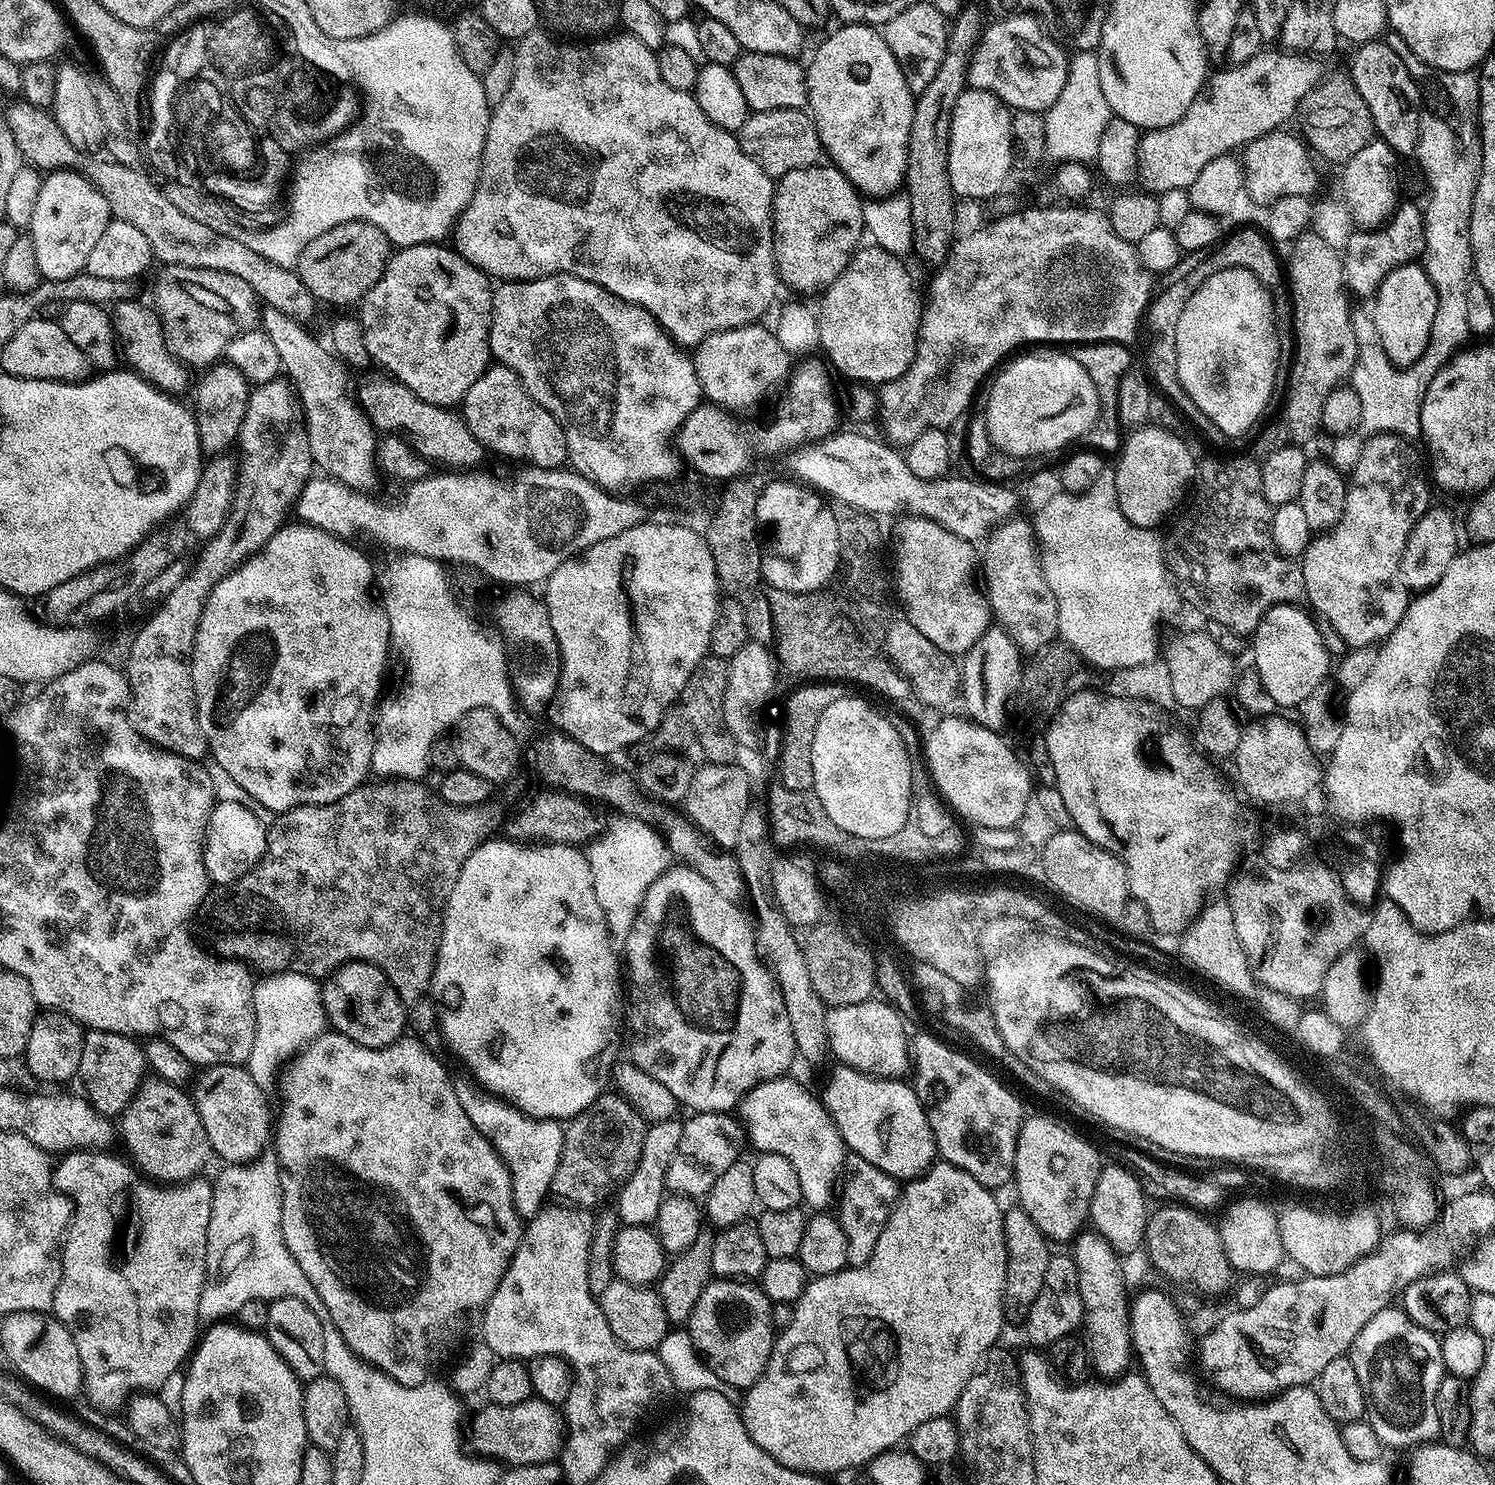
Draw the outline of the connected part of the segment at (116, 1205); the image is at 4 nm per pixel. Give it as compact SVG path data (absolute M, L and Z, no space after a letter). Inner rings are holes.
M102 1150L70 1151L63 1157L61 1164L54 1168L54 1179L57 1189L65 1192L74 1205L72 1223L62 1241L62 1267L60 1281L54 1294L51 1311L56 1319L61 1320L78 1346L78 1358L84 1371L83 1391L88 1392L88 1400L100 1408L112 1408L115 1404L123 1405L126 1397L137 1390L160 1390L164 1383L181 1371L182 1365L191 1357L194 1345L198 1340L196 1324L201 1323L200 1299L206 1283L206 1242L210 1226L210 1210L214 1202L214 1184L211 1179L193 1178L175 1186L161 1186L142 1178L141 1173L127 1159L119 1160L116 1156L107 1156Z

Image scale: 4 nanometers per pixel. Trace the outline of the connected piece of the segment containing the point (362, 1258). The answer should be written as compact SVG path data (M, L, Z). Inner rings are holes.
M335 1030L317 1036L287 1069L284 1110L280 1114L280 1120L278 1116L274 1128L274 1155L280 1161L287 1179L296 1183L300 1200L304 1203L304 1212L308 1215L286 1214L280 1219L284 1241L290 1254L294 1254L294 1262L302 1266L302 1274L306 1274L306 1278L310 1278L310 1283L314 1285L314 1290L318 1290L318 1298L326 1302L326 1310L330 1310L334 1326L338 1326L352 1353L378 1371L386 1373L391 1380L397 1380L402 1386L418 1386L433 1379L435 1372L432 1371L475 1328L477 1331L481 1327L484 1307L490 1302L494 1290L498 1290L504 1271L520 1244L522 1218L514 1206L512 1176L508 1167L504 1165L504 1159L492 1149L492 1143L473 1126L470 1118L466 1118L466 1110L462 1110L462 1102L458 1102L453 1077L448 1077L443 1062L420 1041L423 1039L408 1039L395 1040L385 1048L367 1048Z

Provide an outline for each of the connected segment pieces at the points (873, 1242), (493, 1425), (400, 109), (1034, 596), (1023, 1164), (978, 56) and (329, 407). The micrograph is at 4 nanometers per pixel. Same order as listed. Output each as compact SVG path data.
M855 1154L845 1155L834 1215L840 1222L842 1234L846 1236L846 1258L851 1267L861 1268L870 1262L874 1246L878 1246L878 1238L882 1238L882 1230L896 1206L897 1199L898 1181L890 1174L878 1170L878 1166L866 1162L866 1158Z
M531 1399L518 1402L518 1406L498 1406L491 1402L472 1420L472 1429L467 1429L466 1440L472 1443L471 1451L477 1457L508 1466L517 1464L547 1464L559 1457L564 1446L566 1425L557 1405L544 1400Z
M396 18L387 28L375 32L373 36L342 40L342 52L350 52L354 66L372 66L372 72L364 72L364 76L368 76L368 86L372 92L380 94L380 110L390 114L382 124L386 124L398 136L398 154L390 170L390 206L382 208L382 214L372 214L372 218L376 218L372 224L382 229L389 244L397 249L443 241L443 236L455 229L460 216L474 198L480 181L490 115L483 79L477 72L470 70L466 62L462 62L452 37L452 29L443 19Z
M1008 518L995 525L983 541L983 591L991 615L999 627L1005 628L1021 653L1031 654L1057 639L1060 623L1054 590L1046 582L1040 549L1031 523Z
M1031 1116L1021 1123L1016 1147L1014 1185L1020 1195L1018 1204L1034 1218L1038 1230L1042 1230L1049 1241L1071 1241L1089 1219L1102 1161L1090 1141L1075 1136L1048 1116Z
M1008 14L1005 17L1005 20L996 20L993 24L991 21L985 27L968 67L968 83L994 94L1015 111L1043 114L1058 102L1058 94L1062 94L1062 88L1066 86L1069 53L1064 53L1065 45L1053 38L1035 15Z
M265 307L261 311L258 324L266 338L274 342L281 367L300 397L300 407L304 410L304 425L308 428L313 465L321 473L342 481L346 486L357 490L372 490L376 484L376 476L378 477L378 436L359 403L353 397L352 400L348 397L345 365L327 347L324 349L308 333L309 329L305 325L282 314L282 310Z

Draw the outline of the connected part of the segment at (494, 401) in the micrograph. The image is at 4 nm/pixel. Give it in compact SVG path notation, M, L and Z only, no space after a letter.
M489 366L464 396L462 415L485 449L538 468L559 468L568 460L564 428L525 390L512 368Z

